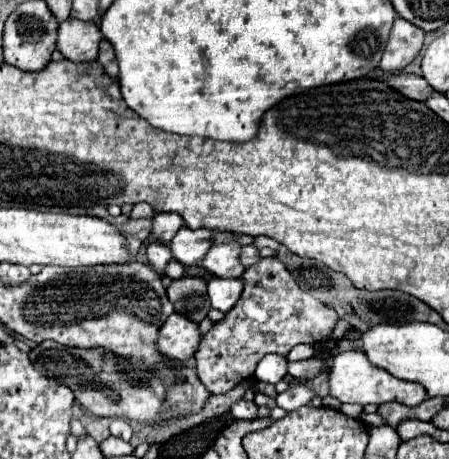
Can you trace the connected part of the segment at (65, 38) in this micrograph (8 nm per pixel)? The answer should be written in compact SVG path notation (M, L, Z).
M67 18L59 26L57 50L71 62L91 62L97 58L101 40L103 34L95 22Z

